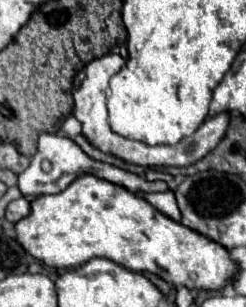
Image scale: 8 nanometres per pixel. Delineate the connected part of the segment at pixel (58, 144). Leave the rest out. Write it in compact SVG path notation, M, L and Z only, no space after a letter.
M42 133L40 139L38 139L38 151L36 155L32 157L32 163L26 171L22 171L18 175L18 189L24 197L38 197L38 195L44 195L44 193L62 193L74 179L82 177L82 175L88 175L88 173L94 173L96 177L100 179L106 179L110 183L116 183L116 185L122 185L126 187L128 191L142 191L142 193L156 193L156 191L166 191L168 185L164 181L148 181L146 177L140 177L136 173L130 173L130 171L124 171L124 169L118 169L114 165L108 165L108 163L100 163L100 161L94 161L92 157L88 157L78 145L76 141L68 139L68 137L62 137L62 135L54 135L54 133Z

